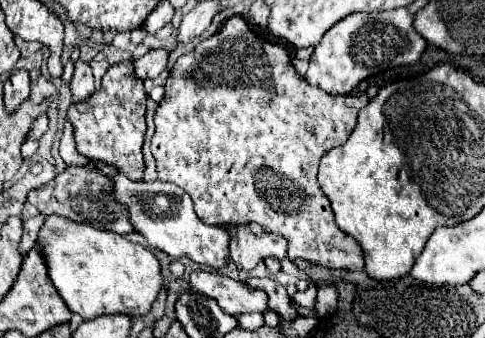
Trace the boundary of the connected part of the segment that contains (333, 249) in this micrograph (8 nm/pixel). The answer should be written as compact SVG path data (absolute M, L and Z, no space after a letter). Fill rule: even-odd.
M230 17L216 35L212 35L208 39L202 39L196 45L194 51L182 55L174 63L174 67L170 69L170 75L166 79L166 95L158 103L158 109L156 109L156 115L154 115L156 133L152 137L152 155L156 159L158 179L182 187L192 197L194 211L200 217L200 221L204 221L208 225L220 225L222 227L222 225L232 225L232 223L238 225L238 223L252 223L254 221L254 223L260 223L266 233L280 235L280 237L284 237L288 241L288 259L292 259L292 261L298 257L298 259L306 259L306 261L312 261L312 263L328 267L328 269L360 271L360 269L364 269L362 247L356 245L356 241L352 237L348 237L346 233L342 233L338 229L338 225L334 223L334 213L330 209L330 201L320 191L318 181L316 181L316 173L318 173L318 163L320 163L322 155L328 149L342 145L350 137L352 127L356 127L356 121L358 121L358 111L366 103L368 103L366 95L330 95L330 93L326 93L326 91L322 91L318 87L308 85L306 79L300 77L294 71L294 67L290 63L290 57L288 57L288 51L282 45L270 43L270 41L264 41L264 39L256 37L242 17ZM222 57L236 57L236 63L218 63L218 61L222 61Z

